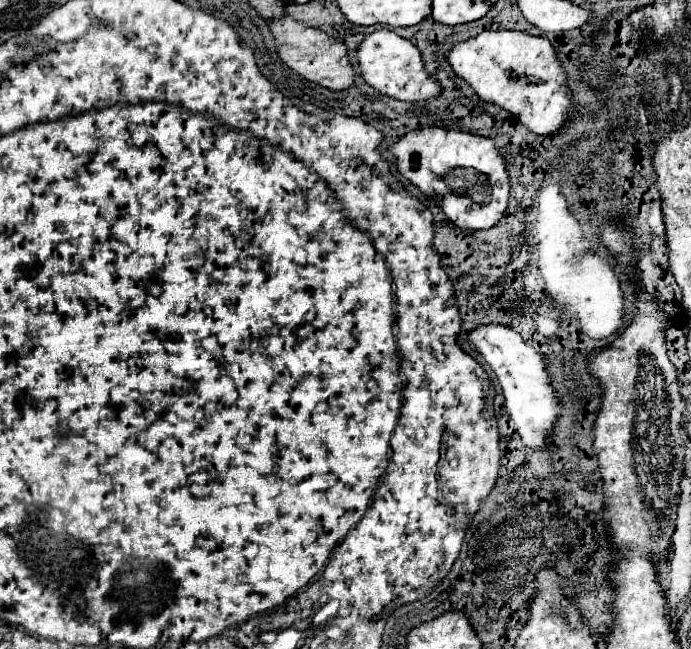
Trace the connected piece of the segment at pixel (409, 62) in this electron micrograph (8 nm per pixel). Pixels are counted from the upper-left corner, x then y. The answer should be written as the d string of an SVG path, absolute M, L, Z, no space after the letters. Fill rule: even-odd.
M378 29L378 31L366 35L364 41L356 49L356 59L358 59L362 79L370 87L374 87L378 93L388 95L392 99L416 103L416 101L432 99L432 97L440 95L440 91L442 91L442 87L436 83L436 79L432 79L426 73L420 51L410 41L406 41L404 37L396 35L390 29Z

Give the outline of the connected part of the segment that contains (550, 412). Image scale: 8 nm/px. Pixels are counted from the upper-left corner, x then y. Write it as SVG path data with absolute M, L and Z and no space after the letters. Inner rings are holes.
M492 323L478 325L472 331L468 331L468 343L476 349L476 353L490 365L490 369L498 377L504 395L504 407L508 409L522 441L528 447L548 449L548 435L556 423L560 409L554 389L550 387L550 377L546 375L542 355L528 347L516 331Z

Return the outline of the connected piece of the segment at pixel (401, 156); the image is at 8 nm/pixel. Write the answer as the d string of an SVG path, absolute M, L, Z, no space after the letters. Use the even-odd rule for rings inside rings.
M424 127L410 131L402 135L394 145L388 147L388 151L396 157L396 167L402 177L406 177L420 193L436 201L438 207L442 207L444 215L458 225L460 229L490 229L498 223L498 219L504 215L508 207L508 197L510 197L510 185L508 185L508 175L504 167L504 157L498 151L498 147L480 135L464 133L464 131L452 131L452 129L440 129L440 127ZM454 167L472 167L484 175L488 175L490 181L490 203L480 205L472 201L470 197L454 193L442 177L446 175L448 169Z

